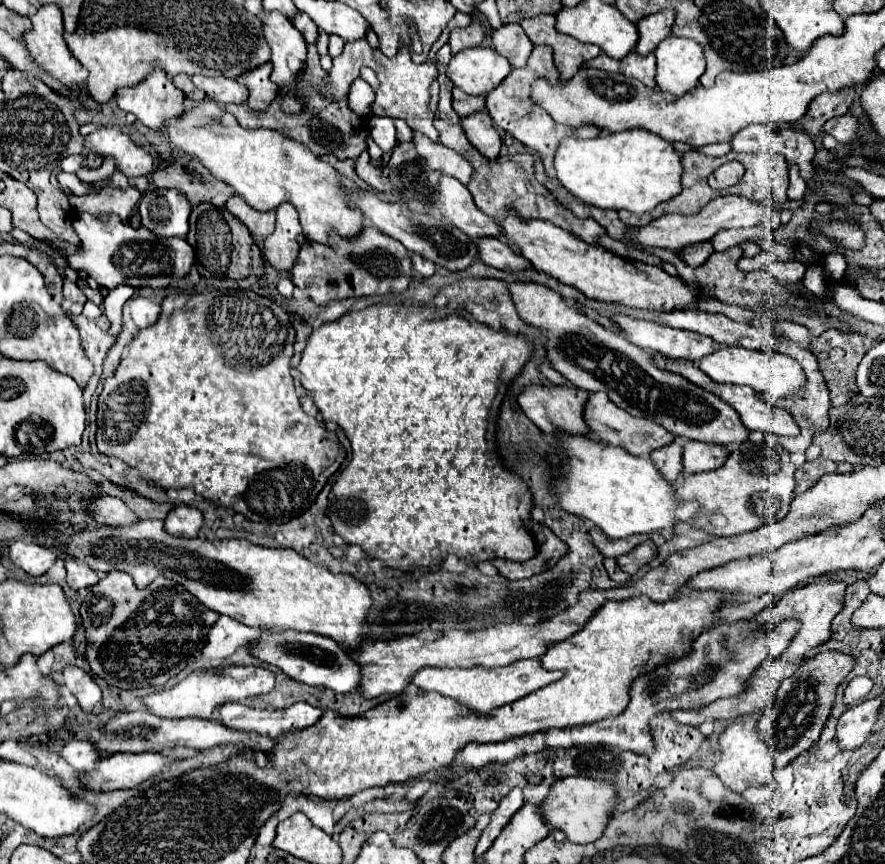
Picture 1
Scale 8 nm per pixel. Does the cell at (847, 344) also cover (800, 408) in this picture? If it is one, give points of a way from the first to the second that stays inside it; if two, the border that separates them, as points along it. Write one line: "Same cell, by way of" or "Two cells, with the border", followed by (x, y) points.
Two cells, with the border (808, 347), (819, 360), (820, 370), (823, 372), (825, 381), (827, 382), (828, 390), (830, 391), (830, 400), (832, 403), (832, 407)

